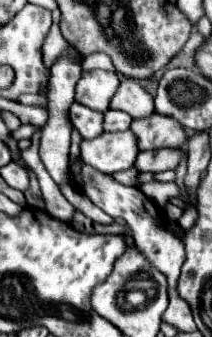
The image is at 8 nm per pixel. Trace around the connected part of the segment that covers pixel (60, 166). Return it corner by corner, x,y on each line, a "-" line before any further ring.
60,57
56,59
56,63
52,65
52,75
50,75
50,91
48,97
48,123
42,127
42,139
40,139
40,159
46,167
46,171
50,173
50,177
62,185
70,181
70,161
68,161
68,151
70,151
70,125
69,109
75,101
75,87
82,75
82,67
74,61
70,61
68,57

